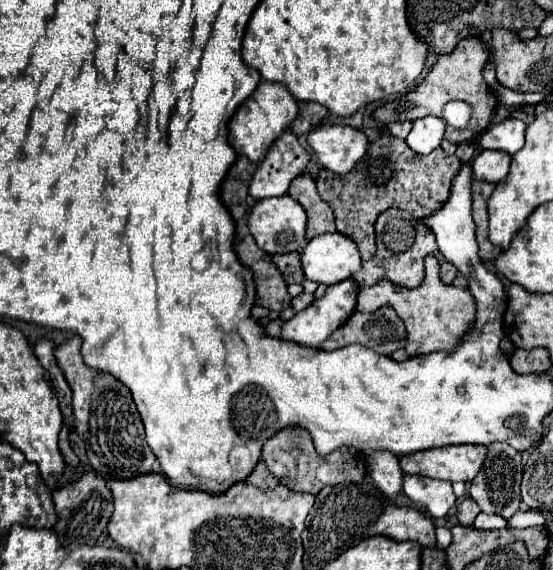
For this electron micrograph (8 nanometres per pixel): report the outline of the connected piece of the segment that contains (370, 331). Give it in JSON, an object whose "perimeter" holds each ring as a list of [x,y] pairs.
{"perimeter":[[[389,306],[367,314],[355,312],[319,348],[335,350],[347,344],[363,344],[379,354],[391,356],[397,348],[405,346],[405,324]]]}

